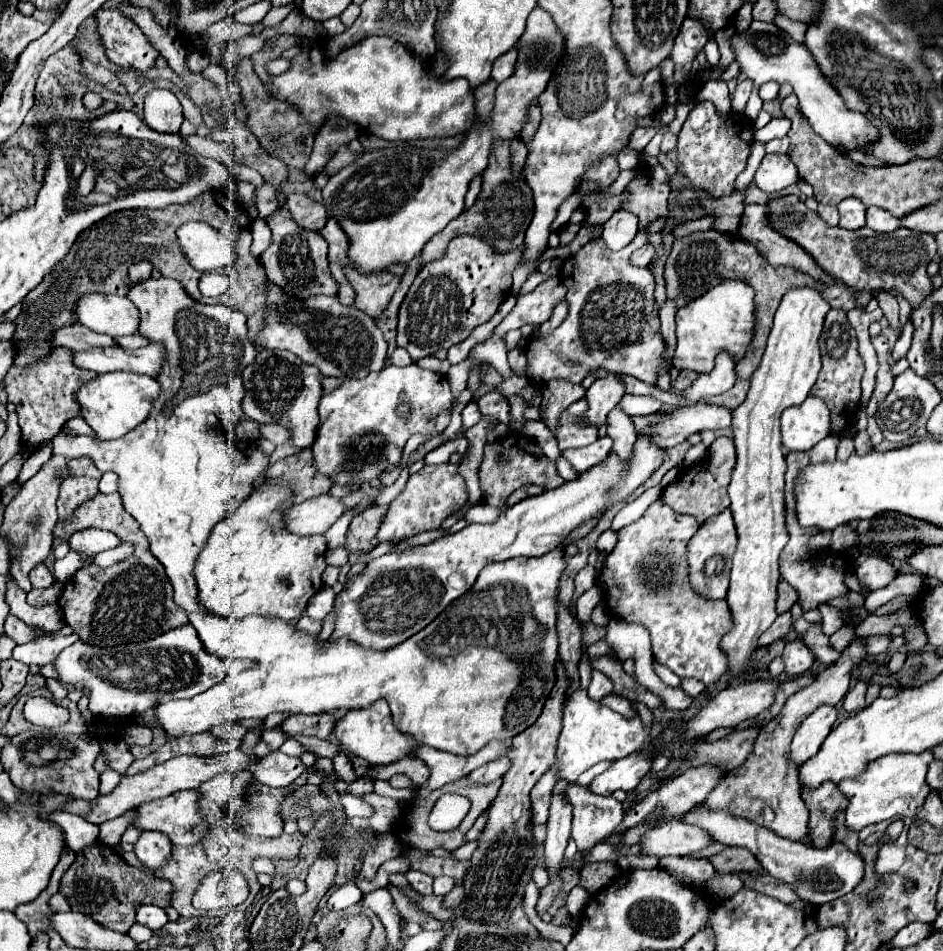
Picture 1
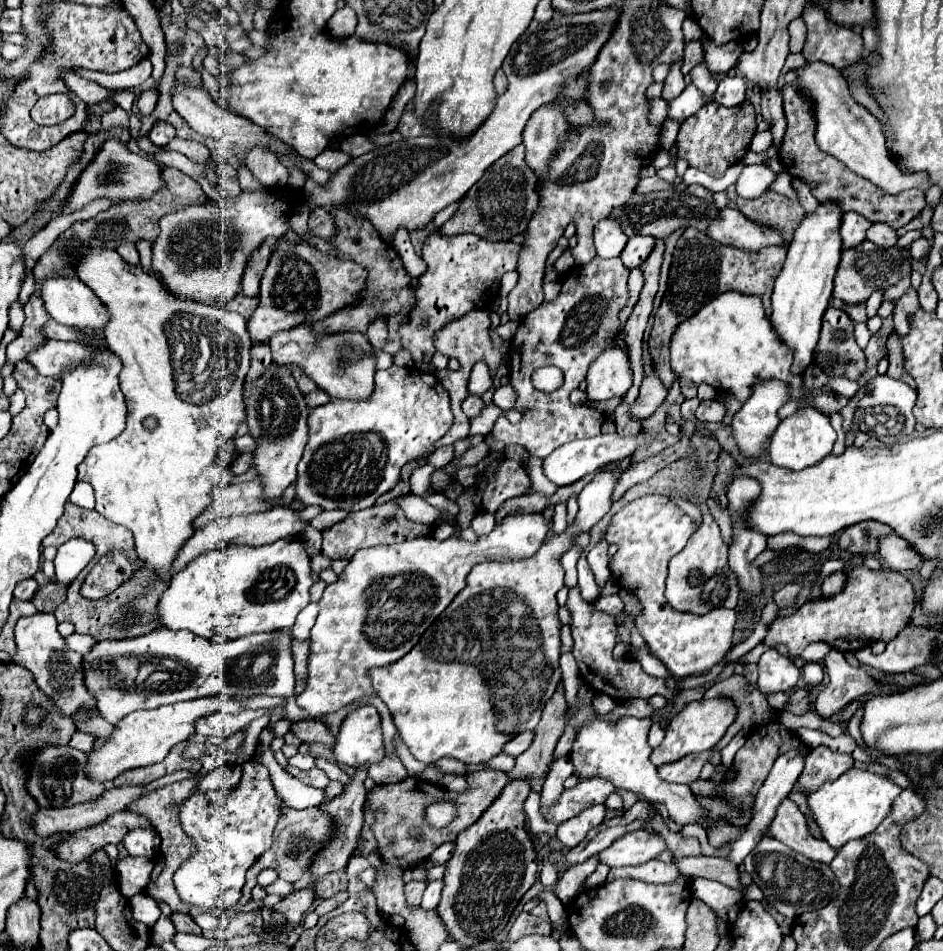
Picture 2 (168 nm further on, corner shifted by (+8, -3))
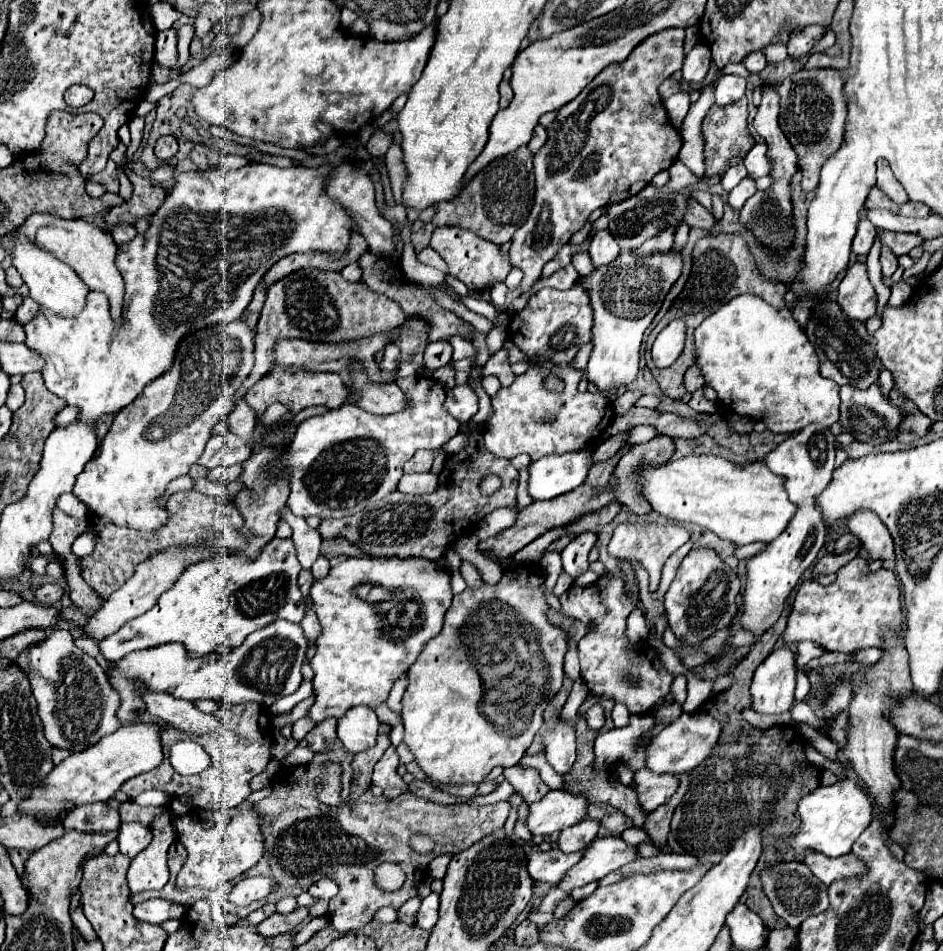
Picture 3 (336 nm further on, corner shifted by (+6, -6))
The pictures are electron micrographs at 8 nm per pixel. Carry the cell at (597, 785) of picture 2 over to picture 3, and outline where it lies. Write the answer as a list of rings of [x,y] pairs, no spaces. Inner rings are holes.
[[[550,791],[542,801],[530,805],[526,827],[532,835],[552,835],[554,831],[562,831],[582,821],[586,809],[586,797],[570,795],[566,791]]]

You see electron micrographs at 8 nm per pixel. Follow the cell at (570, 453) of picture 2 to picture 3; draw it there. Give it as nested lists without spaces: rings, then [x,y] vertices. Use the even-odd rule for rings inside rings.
[[[590,451],[546,455],[528,465],[528,495],[534,501],[548,501],[584,483],[590,465]]]

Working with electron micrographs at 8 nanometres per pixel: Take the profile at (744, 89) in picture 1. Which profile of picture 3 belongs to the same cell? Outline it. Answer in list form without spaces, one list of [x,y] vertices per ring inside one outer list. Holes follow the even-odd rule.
[[[722,75],[716,83],[714,97],[718,105],[730,105],[730,101],[738,101],[744,95],[746,79],[738,75]]]

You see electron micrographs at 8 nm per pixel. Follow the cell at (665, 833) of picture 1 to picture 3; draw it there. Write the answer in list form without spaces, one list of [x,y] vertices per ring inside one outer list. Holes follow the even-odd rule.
[[[602,837],[594,839],[586,849],[584,857],[570,867],[570,873],[556,885],[562,891],[570,893],[576,887],[584,887],[592,881],[600,881],[604,875],[608,875],[614,869],[620,869],[622,865],[634,861],[636,849],[628,845],[622,837]]]

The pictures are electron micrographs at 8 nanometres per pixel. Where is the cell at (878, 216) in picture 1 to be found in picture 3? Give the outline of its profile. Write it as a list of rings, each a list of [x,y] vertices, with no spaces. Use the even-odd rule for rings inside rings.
[[[882,247],[880,263],[882,263],[882,275],[884,275],[884,277],[892,277],[892,275],[894,275],[894,271],[898,269],[896,255],[894,255],[890,249],[886,249],[886,247]]]

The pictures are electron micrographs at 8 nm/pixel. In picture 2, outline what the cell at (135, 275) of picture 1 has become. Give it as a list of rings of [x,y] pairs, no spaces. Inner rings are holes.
[[[122,244],[120,248],[118,248],[118,254],[122,256],[122,260],[124,262],[128,262],[128,264],[138,264],[138,250],[136,250],[136,246],[134,244]]]

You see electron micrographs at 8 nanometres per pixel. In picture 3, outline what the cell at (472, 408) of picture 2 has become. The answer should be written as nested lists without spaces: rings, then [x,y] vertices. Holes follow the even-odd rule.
[[[462,385],[462,387],[454,387],[454,389],[446,389],[446,401],[444,401],[444,409],[458,419],[460,423],[470,421],[476,411],[478,411],[478,397],[472,391],[470,385]]]

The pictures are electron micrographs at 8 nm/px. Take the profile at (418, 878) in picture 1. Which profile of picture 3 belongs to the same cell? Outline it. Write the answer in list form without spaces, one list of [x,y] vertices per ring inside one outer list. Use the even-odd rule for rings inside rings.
[[[420,897],[408,899],[400,909],[398,909],[398,921],[402,923],[416,923],[416,913],[420,909]]]

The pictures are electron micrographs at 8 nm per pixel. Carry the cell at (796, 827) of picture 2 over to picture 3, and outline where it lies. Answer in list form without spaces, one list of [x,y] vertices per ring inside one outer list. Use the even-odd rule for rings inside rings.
[[[808,851],[806,865],[814,873],[814,877],[818,877],[824,885],[830,885],[832,881],[838,881],[838,879],[862,877],[866,873],[866,865],[858,857],[854,857],[852,853],[830,859],[822,853]]]

